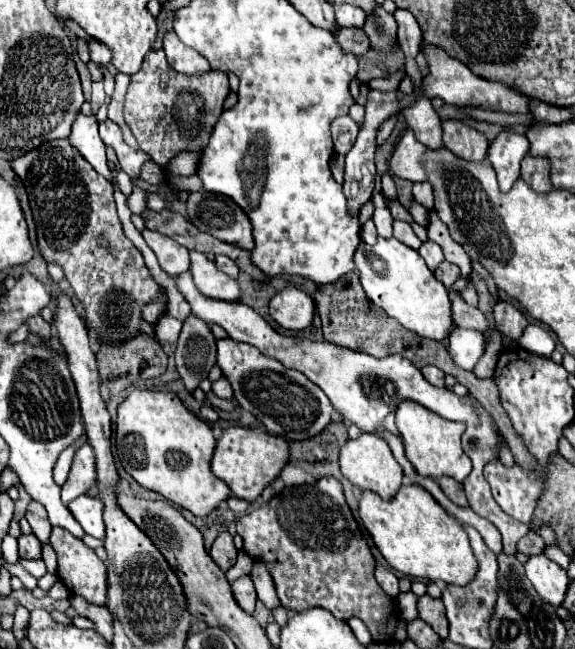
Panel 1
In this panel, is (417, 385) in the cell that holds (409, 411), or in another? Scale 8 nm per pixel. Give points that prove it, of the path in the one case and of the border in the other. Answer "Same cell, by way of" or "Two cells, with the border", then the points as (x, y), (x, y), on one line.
Two cells, with the border (395, 411), (400, 402), (408, 399), (425, 406), (428, 410), (434, 411), (438, 416), (442, 416), (446, 420), (463, 423)

